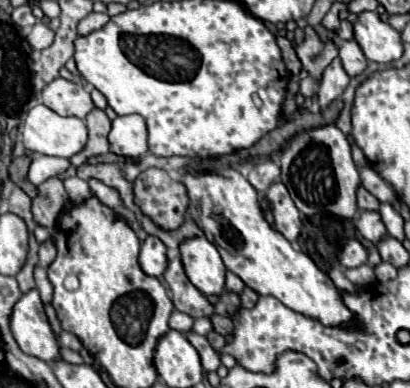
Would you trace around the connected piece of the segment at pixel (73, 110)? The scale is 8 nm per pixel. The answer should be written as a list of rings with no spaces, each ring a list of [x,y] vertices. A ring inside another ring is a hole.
[[[57,77],[55,81],[47,83],[41,93],[43,105],[53,109],[59,115],[73,115],[85,119],[85,115],[95,107],[91,95],[83,89],[81,83]]]

